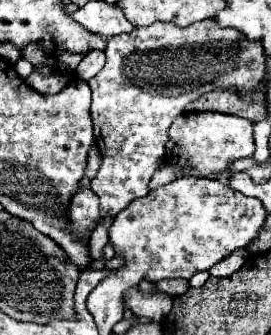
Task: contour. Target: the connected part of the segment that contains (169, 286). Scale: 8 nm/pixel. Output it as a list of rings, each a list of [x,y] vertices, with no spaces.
[[[163,279],[163,281],[157,281],[155,287],[161,293],[177,297],[177,295],[181,295],[181,293],[185,293],[189,289],[189,281],[185,281],[185,279]]]

